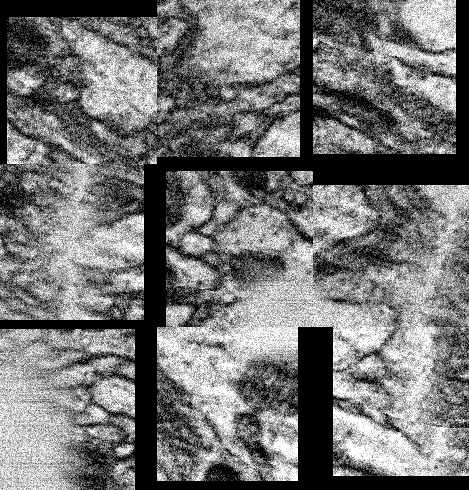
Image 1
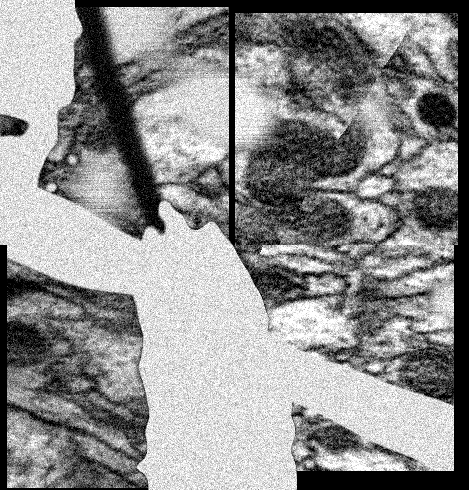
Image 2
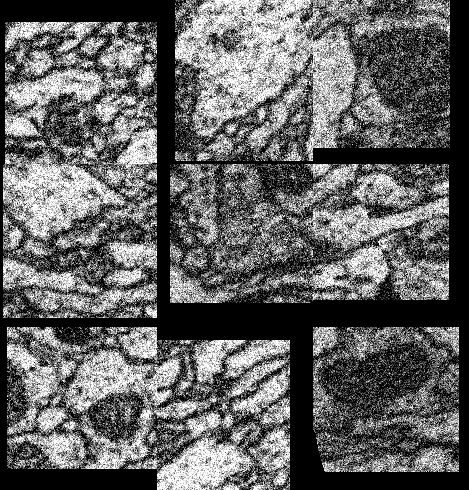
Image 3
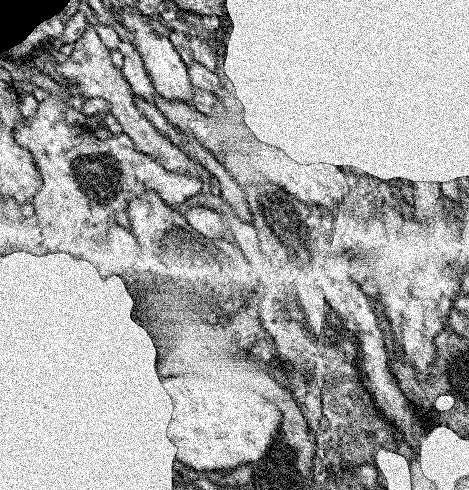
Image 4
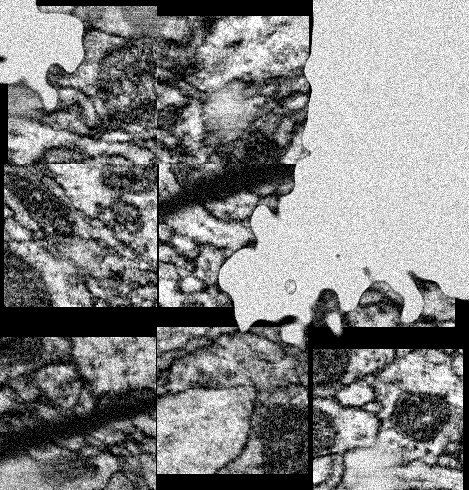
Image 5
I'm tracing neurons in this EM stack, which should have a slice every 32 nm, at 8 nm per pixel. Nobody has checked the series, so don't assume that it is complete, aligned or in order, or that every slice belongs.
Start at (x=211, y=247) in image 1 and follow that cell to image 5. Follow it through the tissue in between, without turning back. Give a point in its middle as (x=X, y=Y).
(x=358, y=395)

